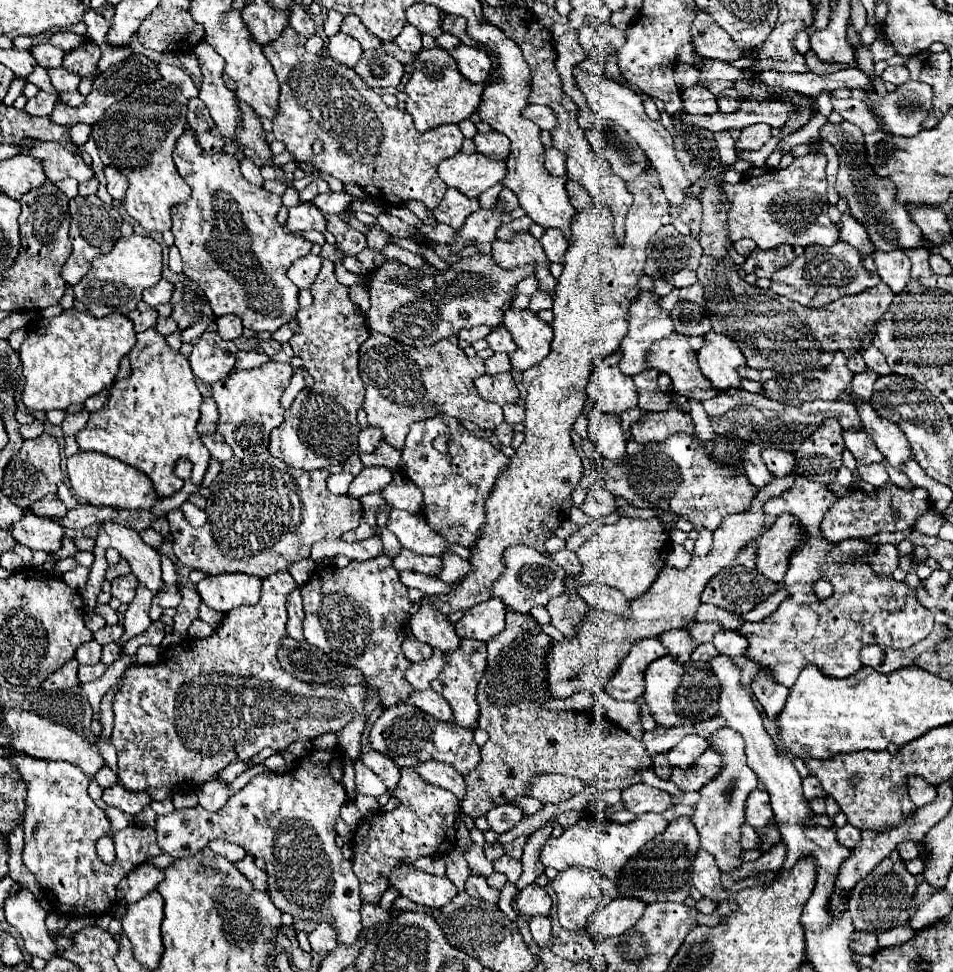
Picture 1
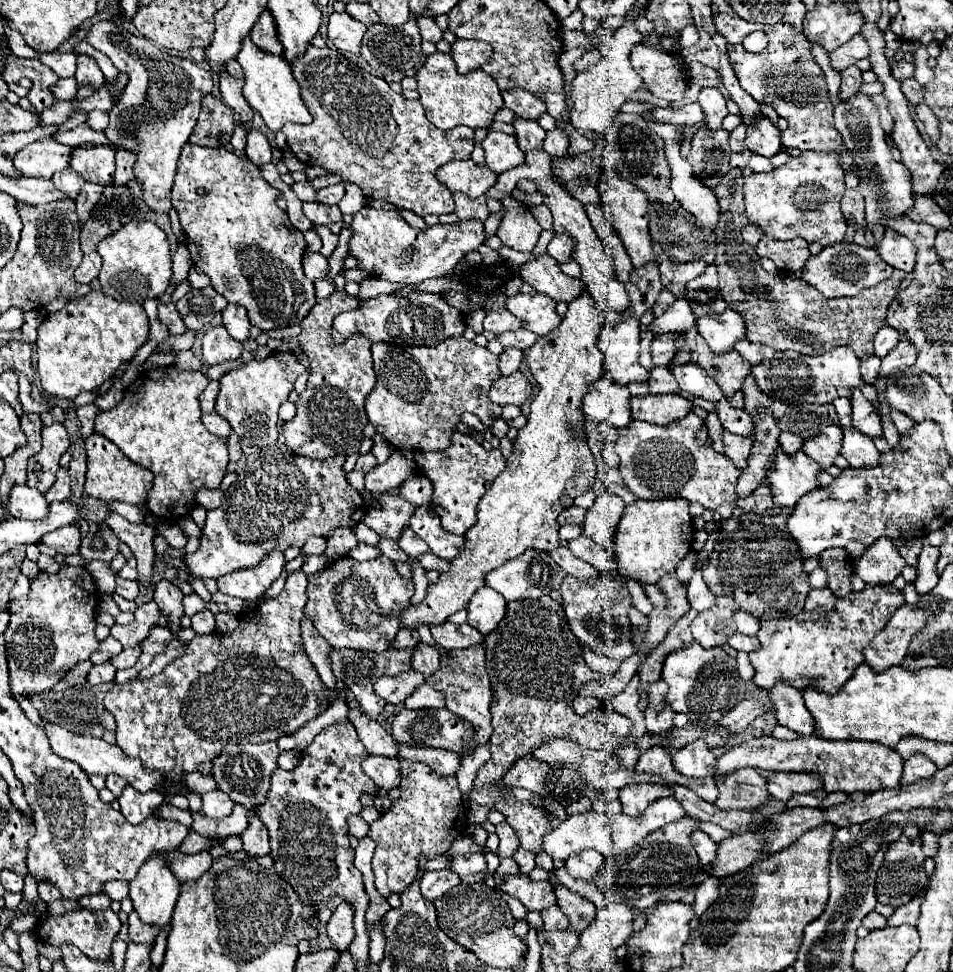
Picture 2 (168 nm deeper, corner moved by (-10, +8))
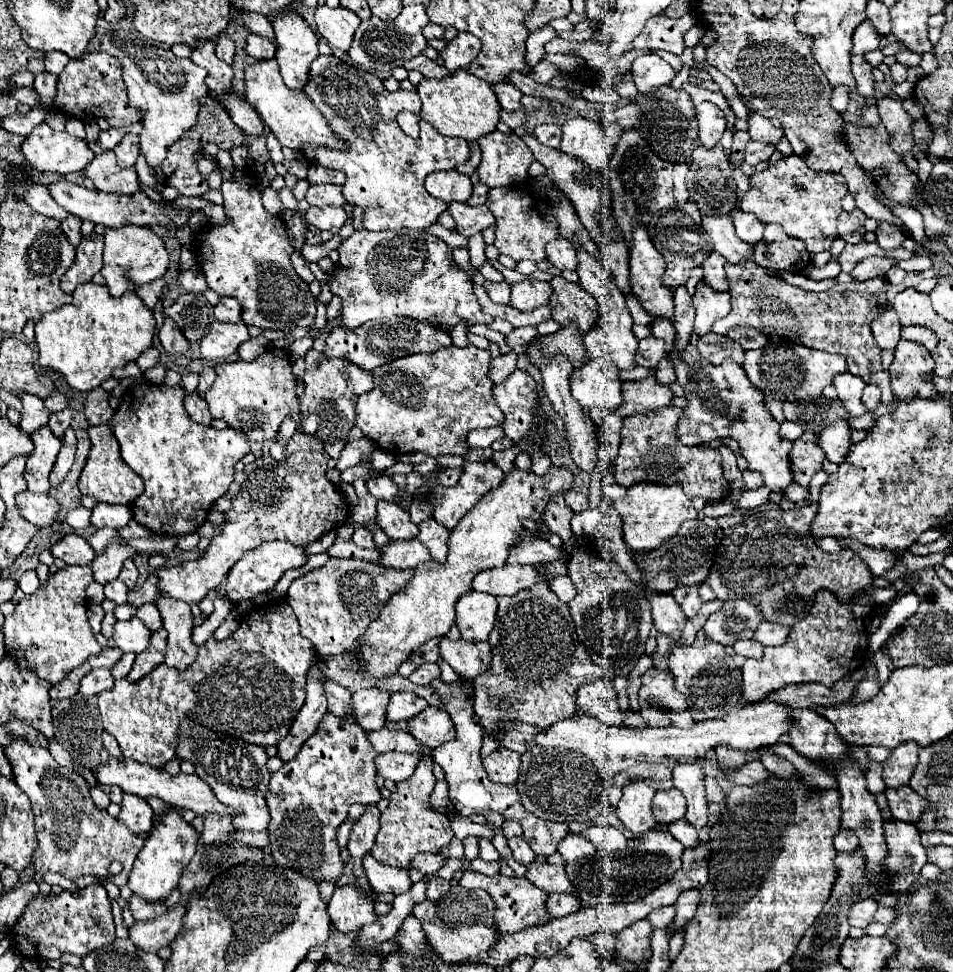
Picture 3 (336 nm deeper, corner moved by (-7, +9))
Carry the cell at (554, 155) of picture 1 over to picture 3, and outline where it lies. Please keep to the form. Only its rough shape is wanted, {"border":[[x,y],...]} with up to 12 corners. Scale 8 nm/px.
{"border":[[537,125],[533,135],[541,145],[561,145],[561,127]]}

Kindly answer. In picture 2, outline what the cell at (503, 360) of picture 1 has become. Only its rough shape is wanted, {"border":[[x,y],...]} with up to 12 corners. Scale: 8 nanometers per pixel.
{"border":[[516,348],[500,354],[500,372],[510,376],[520,368],[524,354]]}

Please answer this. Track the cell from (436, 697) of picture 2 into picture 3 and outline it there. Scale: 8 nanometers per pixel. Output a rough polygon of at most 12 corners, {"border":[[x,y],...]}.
{"border":[[397,691],[387,707],[389,721],[407,721],[429,703]]}

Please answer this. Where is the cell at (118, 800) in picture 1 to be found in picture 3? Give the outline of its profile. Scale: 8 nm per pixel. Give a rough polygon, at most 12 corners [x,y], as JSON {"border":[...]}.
{"border":[[125,793],[117,821],[133,833],[153,827],[145,799]]}

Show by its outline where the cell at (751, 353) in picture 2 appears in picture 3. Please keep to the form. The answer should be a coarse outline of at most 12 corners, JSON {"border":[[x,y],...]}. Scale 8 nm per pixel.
{"border":[[735,329],[727,337],[745,351],[765,347],[767,337],[761,331]]}

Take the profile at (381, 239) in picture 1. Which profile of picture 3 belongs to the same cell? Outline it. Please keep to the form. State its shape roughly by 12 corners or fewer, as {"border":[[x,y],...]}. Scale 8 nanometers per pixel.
{"border":[[409,229],[347,237],[341,325],[407,315],[489,325],[451,247]]}

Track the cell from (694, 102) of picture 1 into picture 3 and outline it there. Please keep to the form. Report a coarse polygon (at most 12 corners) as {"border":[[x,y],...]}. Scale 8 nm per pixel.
{"border":[[703,101],[695,107],[699,139],[715,147],[725,131],[723,111]]}

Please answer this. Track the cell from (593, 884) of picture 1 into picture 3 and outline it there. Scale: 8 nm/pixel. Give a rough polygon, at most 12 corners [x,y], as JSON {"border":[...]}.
{"border":[[567,833],[557,851],[567,863],[593,855],[593,847],[581,835]]}

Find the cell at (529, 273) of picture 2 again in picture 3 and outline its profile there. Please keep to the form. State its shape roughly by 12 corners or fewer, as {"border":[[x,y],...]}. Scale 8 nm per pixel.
{"border":[[551,279],[553,319],[577,321],[581,333],[597,321],[597,301],[579,283]]}

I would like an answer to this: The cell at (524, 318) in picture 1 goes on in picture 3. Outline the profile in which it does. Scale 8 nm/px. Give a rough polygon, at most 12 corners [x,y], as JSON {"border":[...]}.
{"border":[[521,281],[511,287],[517,311],[547,305],[551,287],[545,281]]}

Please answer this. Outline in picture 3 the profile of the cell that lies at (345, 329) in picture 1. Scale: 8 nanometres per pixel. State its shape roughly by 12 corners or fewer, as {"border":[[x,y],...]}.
{"border":[[305,355],[305,435],[343,441],[373,375],[347,359]]}

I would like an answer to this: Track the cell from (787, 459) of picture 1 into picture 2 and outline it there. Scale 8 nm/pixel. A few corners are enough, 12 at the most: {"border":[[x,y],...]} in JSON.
{"border":[[792,432],[780,434],[780,446],[788,454],[802,448],[802,438]]}

